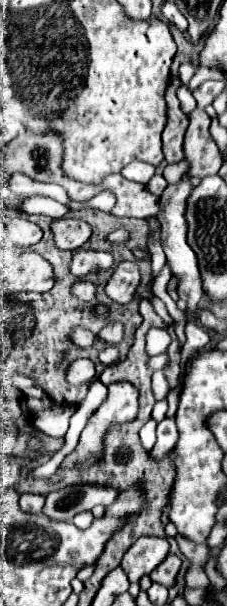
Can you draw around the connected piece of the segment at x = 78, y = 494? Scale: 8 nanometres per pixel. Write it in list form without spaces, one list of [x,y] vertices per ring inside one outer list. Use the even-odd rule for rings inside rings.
[[[89,485],[65,487],[61,491],[53,491],[47,495],[43,513],[55,521],[71,521],[77,513],[91,511],[95,505],[109,507],[115,499],[117,495],[99,491],[97,487],[89,487]]]

